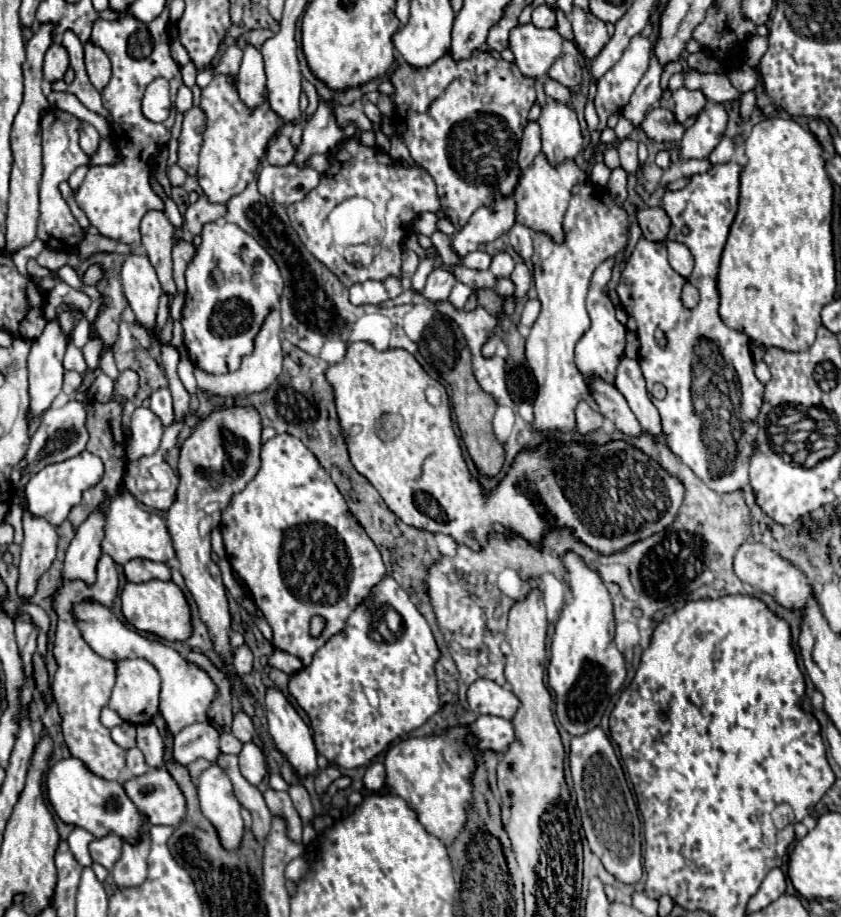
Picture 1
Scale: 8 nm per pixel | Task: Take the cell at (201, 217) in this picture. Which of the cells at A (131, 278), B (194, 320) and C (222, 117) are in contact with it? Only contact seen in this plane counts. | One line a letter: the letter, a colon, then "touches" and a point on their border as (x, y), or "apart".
A: apart
B: touches (214, 221)
C: touches (212, 202)

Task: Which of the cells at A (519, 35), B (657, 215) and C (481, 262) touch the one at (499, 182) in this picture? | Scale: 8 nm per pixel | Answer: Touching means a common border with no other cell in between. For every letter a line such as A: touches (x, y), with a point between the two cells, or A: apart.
A: touches (522, 72)
B: apart
C: apart

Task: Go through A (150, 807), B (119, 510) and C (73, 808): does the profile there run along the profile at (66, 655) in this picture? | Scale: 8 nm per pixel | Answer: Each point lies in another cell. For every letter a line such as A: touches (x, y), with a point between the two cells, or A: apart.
A: touches (126, 779)
B: touches (110, 556)
C: touches (93, 772)

